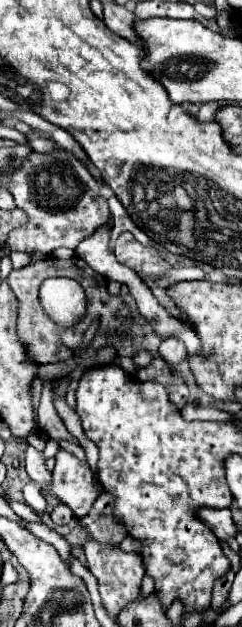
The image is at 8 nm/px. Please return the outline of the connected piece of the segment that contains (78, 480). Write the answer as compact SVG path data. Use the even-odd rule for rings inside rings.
M59 449L57 465L51 471L51 493L61 503L73 509L75 517L87 515L95 499L99 497L99 489L93 479L93 471L87 463L81 463L75 455Z

